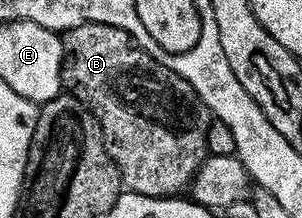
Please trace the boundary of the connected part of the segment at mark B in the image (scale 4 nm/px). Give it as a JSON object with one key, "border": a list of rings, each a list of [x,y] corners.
{"border":[[[85,22],[79,26],[73,26],[71,30],[65,31],[61,35],[61,39],[63,87],[73,94],[74,97],[79,98],[90,109],[92,116],[96,116],[96,120],[102,129],[104,148],[108,152],[108,156],[112,156],[112,160],[118,165],[123,183],[128,184],[129,189],[133,193],[152,196],[153,198],[173,198],[181,195],[189,187],[195,172],[202,167],[203,162],[208,157],[206,133],[212,121],[210,111],[207,110],[205,104],[200,100],[200,96],[192,88],[192,84],[188,84],[188,80],[184,80],[179,74],[172,72],[172,68],[168,68],[164,64],[157,62],[147,50],[143,50],[141,46],[135,43],[128,32],[124,32],[115,26],[109,26],[103,22]]]}

